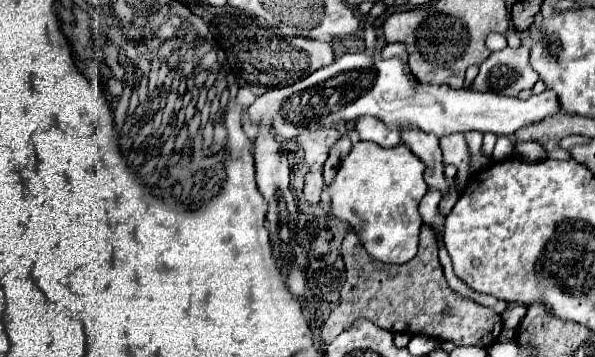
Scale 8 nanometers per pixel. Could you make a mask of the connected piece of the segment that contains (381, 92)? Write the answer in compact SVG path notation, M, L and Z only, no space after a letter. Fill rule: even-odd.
M343 54L333 64L319 68L311 76L285 86L271 90L263 96L257 96L253 106L247 110L251 120L261 120L265 114L271 118L271 128L283 140L295 138L301 130L317 130L339 120L355 120L357 116L375 116L391 128L411 128L417 126L423 132L435 136L447 136L453 132L491 132L497 136L511 136L515 130L527 124L539 124L541 120L561 112L559 98L553 90L543 94L531 94L527 100L499 96L493 92L471 92L471 90L453 90L447 86L419 84L413 86L409 76L403 72L403 62L399 58L369 58L365 54Z

